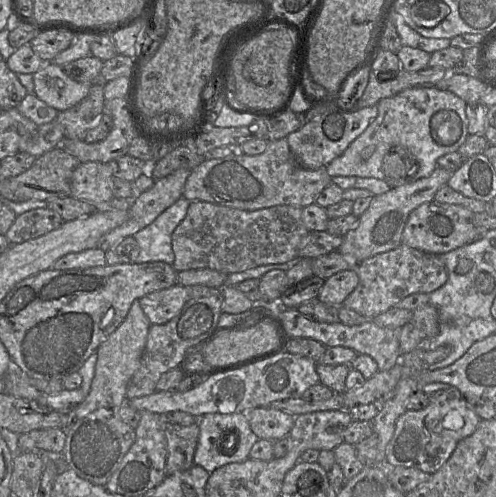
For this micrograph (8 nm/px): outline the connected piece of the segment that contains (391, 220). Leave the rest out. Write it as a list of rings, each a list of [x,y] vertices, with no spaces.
[[[437,167],[428,177],[392,187],[383,194],[372,196],[371,204],[358,218],[356,225],[345,234],[337,251],[358,265],[369,257],[399,246],[410,213],[421,204],[433,201],[436,192],[447,184],[453,172]]]

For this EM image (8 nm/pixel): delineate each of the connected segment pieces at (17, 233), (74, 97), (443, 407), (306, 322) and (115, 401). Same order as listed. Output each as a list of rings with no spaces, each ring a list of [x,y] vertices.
[[[37,208],[17,216],[5,236],[11,244],[26,242],[45,235],[64,223],[62,217],[49,208]]]
[[[44,63],[33,74],[33,82],[34,94],[58,111],[65,111],[83,100],[92,85],[72,80],[54,63]]]
[[[458,389],[437,391],[430,395],[427,407],[419,411],[407,410],[398,418],[386,448],[384,466],[416,468],[432,475],[448,461],[457,445],[475,431],[480,421]]]
[[[270,303],[269,315],[279,320],[293,338],[309,338],[316,340],[327,347],[345,347],[358,354],[372,357],[378,365],[378,371],[386,371],[400,361],[398,330],[377,325],[372,319],[366,322],[347,326],[340,321],[335,323],[321,323],[307,319],[297,309],[281,309]]]
[[[135,300],[123,322],[96,351],[98,359],[91,389],[84,400],[72,409],[75,421],[101,408],[119,408],[127,400],[127,387],[139,368],[151,325],[139,300]]]

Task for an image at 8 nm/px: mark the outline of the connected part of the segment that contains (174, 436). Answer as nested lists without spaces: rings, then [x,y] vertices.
[[[166,423],[167,475],[186,471],[194,465],[199,432],[197,423],[191,426]]]

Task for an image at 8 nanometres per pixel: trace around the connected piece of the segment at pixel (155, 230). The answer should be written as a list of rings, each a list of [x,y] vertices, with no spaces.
[[[181,197],[163,211],[151,224],[138,231],[134,238],[140,247],[135,263],[165,262],[172,265],[172,233],[187,214],[190,201]]]

